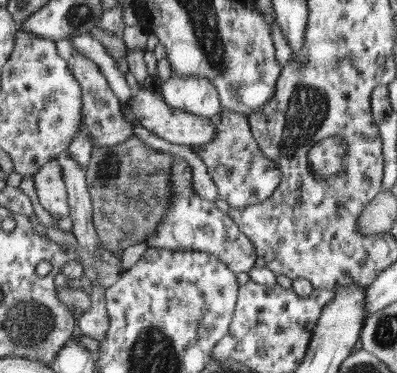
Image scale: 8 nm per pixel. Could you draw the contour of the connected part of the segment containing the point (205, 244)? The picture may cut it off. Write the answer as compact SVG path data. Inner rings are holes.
M181 156L175 158L171 180L171 203L165 217L159 221L157 229L149 233L147 244L153 248L168 250L198 250L214 254L226 263L233 273L248 272L253 268L259 254L249 237L245 238L237 230L236 222L215 205L215 199L201 198L193 189L193 171ZM217 212L217 214L215 214Z

